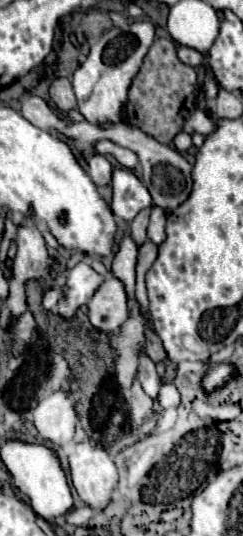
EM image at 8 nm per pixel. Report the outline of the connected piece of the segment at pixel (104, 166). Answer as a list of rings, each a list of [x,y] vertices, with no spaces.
[[[93,153],[89,159],[87,159],[87,173],[91,175],[91,179],[97,183],[97,185],[109,185],[111,183],[111,163],[105,159],[105,155],[99,155],[99,153]]]

